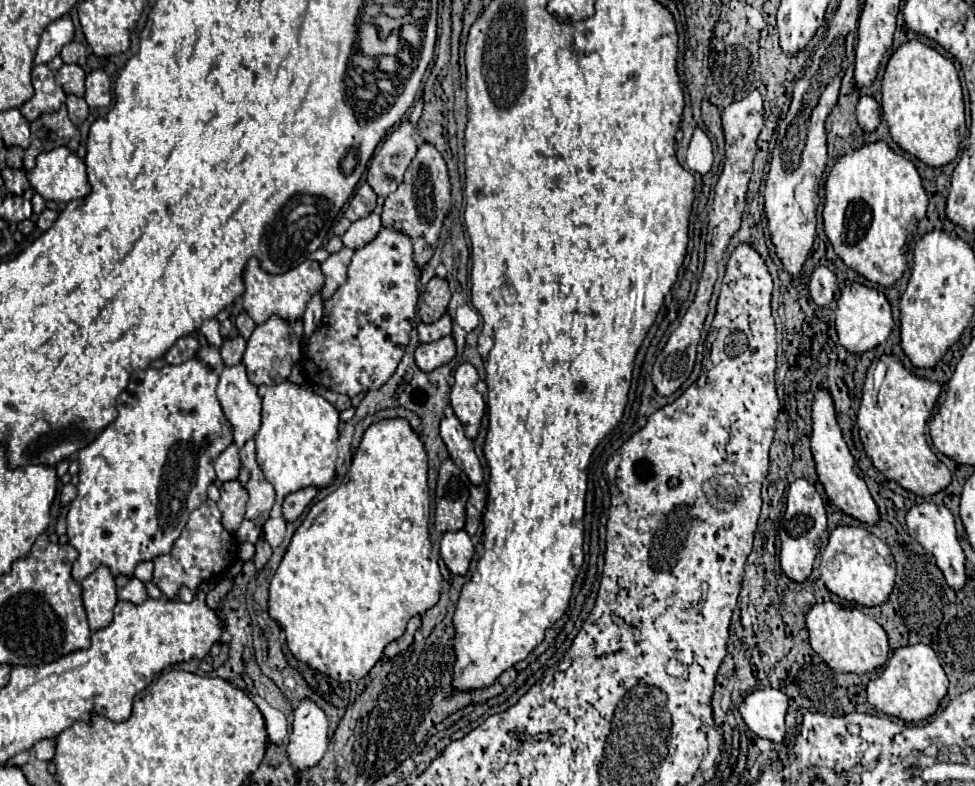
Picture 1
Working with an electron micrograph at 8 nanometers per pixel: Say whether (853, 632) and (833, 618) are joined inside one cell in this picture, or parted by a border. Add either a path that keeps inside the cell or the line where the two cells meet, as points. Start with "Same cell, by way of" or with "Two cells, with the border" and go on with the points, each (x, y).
Same cell, by way of (843, 628)

